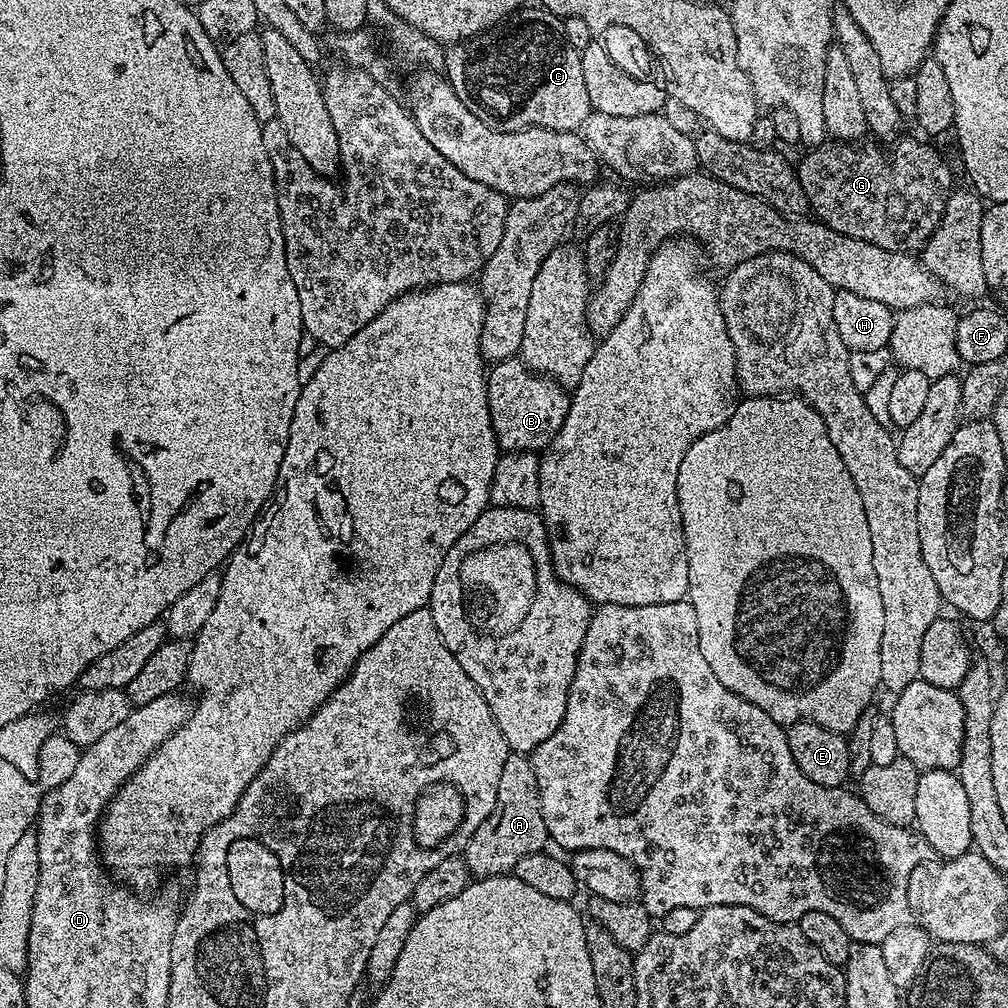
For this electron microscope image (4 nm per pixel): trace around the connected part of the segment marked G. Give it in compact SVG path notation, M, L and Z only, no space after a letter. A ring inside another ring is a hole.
M825 142L809 147L808 152L805 151L801 155L795 165L796 177L802 182L802 190L806 190L811 215L830 230L838 230L838 234L846 234L850 238L858 238L874 246L882 246L882 250L919 253L924 243L934 234L946 210L948 195L954 190L952 168L942 157L932 156L930 149L922 149L916 156L917 162L920 163L920 169L916 172L916 208L908 208L908 200L904 197L903 190L896 185L896 172L892 169L887 154L868 143Z

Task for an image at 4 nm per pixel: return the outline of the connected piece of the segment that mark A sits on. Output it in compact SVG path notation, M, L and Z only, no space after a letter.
M509 754L502 762L502 778L498 778L498 794L492 813L474 830L470 842L462 853L469 873L473 877L506 876L518 866L518 858L525 854L542 852L548 837L546 822L542 818L538 778L534 778L531 759L524 754Z

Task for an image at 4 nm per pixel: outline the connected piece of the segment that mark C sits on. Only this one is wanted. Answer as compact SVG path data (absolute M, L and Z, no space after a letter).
M539 6L518 8L511 16L507 16L505 20L501 20L499 24L489 28L488 31L480 32L477 36L471 36L468 40L457 40L456 43L447 45L443 52L444 68L442 67L442 72L449 86L454 90L454 94L458 94L458 98L468 107L470 114L474 114L474 118L482 118L482 122L486 126L490 126L499 132L513 132L523 128L545 128L555 132L576 132L583 129L586 118L593 111L590 94L586 94L586 81L582 78L581 49L570 46L570 42L564 33L561 17L546 11L545 8Z

